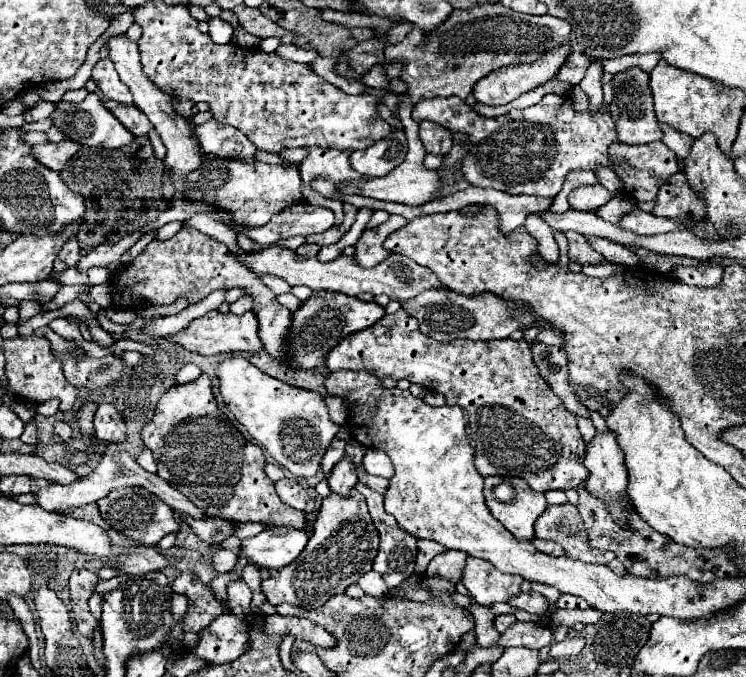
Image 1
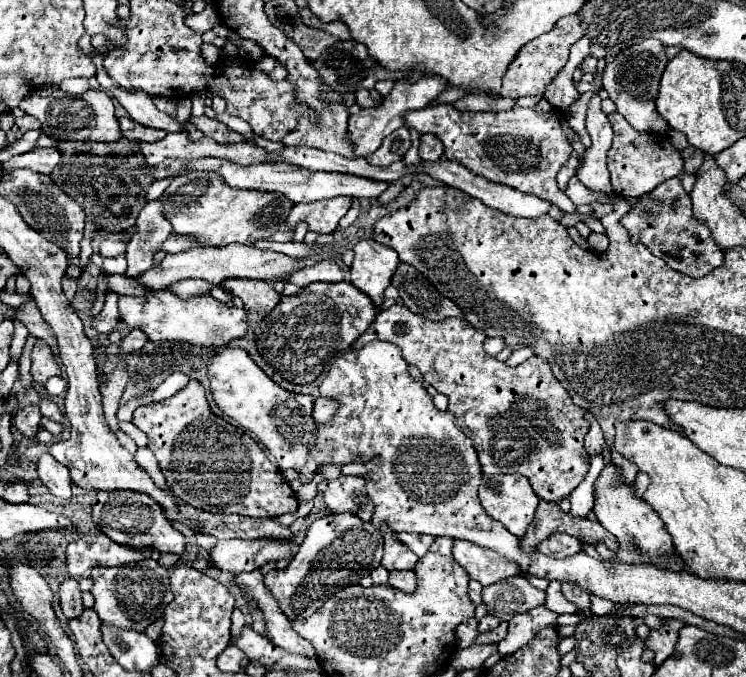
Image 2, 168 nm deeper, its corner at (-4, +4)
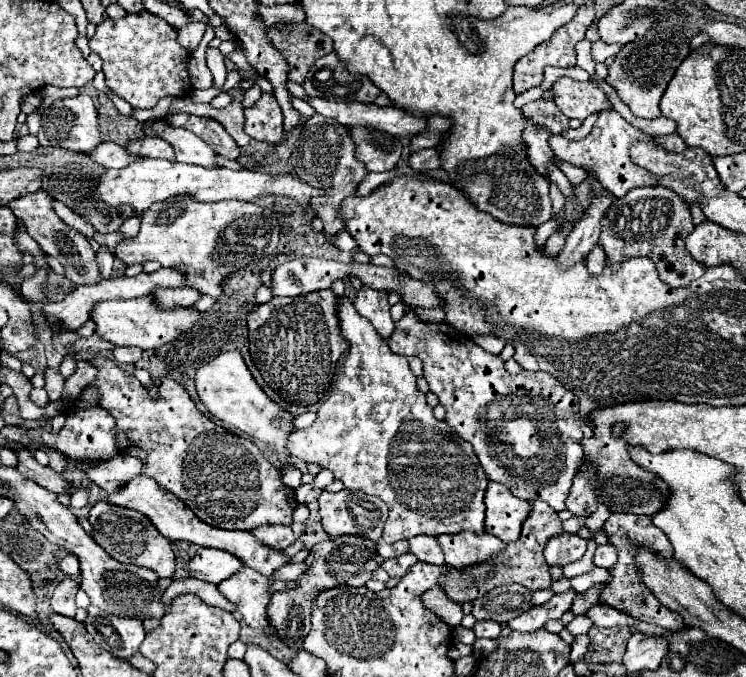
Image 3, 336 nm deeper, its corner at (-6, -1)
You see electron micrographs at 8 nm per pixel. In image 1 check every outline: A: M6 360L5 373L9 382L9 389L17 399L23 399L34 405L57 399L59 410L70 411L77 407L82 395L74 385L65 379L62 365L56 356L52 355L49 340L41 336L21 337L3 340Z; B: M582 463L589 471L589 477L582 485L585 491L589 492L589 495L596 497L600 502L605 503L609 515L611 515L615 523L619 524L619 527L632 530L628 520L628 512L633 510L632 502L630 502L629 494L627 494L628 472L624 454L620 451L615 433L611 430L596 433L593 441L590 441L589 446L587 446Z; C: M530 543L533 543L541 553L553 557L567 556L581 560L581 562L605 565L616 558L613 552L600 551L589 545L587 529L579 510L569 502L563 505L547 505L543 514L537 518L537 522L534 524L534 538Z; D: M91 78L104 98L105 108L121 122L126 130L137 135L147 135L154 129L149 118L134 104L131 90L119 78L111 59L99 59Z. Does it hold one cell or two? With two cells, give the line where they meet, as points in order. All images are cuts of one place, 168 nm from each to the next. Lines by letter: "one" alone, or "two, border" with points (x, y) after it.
A: one
B: one
C: two, border (534, 538), (545, 538), (558, 542), (564, 548), (565, 555)
D: two, border (104, 98), (108, 97), (122, 104), (133, 104)

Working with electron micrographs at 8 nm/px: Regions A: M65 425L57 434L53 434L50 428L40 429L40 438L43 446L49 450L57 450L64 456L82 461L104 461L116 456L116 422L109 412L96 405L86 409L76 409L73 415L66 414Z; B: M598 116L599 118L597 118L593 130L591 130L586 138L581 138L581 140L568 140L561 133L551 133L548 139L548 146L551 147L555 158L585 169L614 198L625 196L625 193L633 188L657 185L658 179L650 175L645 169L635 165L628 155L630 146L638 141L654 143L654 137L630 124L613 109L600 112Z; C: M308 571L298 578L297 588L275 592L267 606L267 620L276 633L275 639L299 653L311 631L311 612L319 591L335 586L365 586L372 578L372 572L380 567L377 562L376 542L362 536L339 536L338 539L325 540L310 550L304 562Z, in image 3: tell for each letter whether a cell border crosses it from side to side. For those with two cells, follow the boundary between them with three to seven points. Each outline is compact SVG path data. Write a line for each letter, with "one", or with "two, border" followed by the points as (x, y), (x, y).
A: one
B: one
C: one

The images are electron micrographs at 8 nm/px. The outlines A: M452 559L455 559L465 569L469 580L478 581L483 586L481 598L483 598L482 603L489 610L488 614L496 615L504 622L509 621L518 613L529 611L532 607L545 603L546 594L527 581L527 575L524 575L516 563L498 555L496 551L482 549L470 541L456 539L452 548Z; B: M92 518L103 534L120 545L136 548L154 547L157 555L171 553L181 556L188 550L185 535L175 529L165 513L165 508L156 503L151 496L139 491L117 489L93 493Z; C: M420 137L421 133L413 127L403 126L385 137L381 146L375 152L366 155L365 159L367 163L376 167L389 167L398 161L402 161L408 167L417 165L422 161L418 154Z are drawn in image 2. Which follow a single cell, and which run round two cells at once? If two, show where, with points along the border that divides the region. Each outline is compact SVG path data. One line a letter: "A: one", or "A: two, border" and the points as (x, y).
A: two, border (522, 574), (503, 578), (498, 582), (483, 586)
B: one
C: two, border (409, 128), (408, 134), (411, 138), (411, 145), (402, 156), (402, 160)

